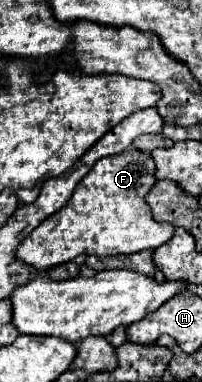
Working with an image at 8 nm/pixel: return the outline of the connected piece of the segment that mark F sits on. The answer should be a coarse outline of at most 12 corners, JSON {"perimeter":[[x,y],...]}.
{"perimeter":[[150,154],[98,160],[20,244],[38,272],[78,254],[154,250],[174,228],[152,220]]}

